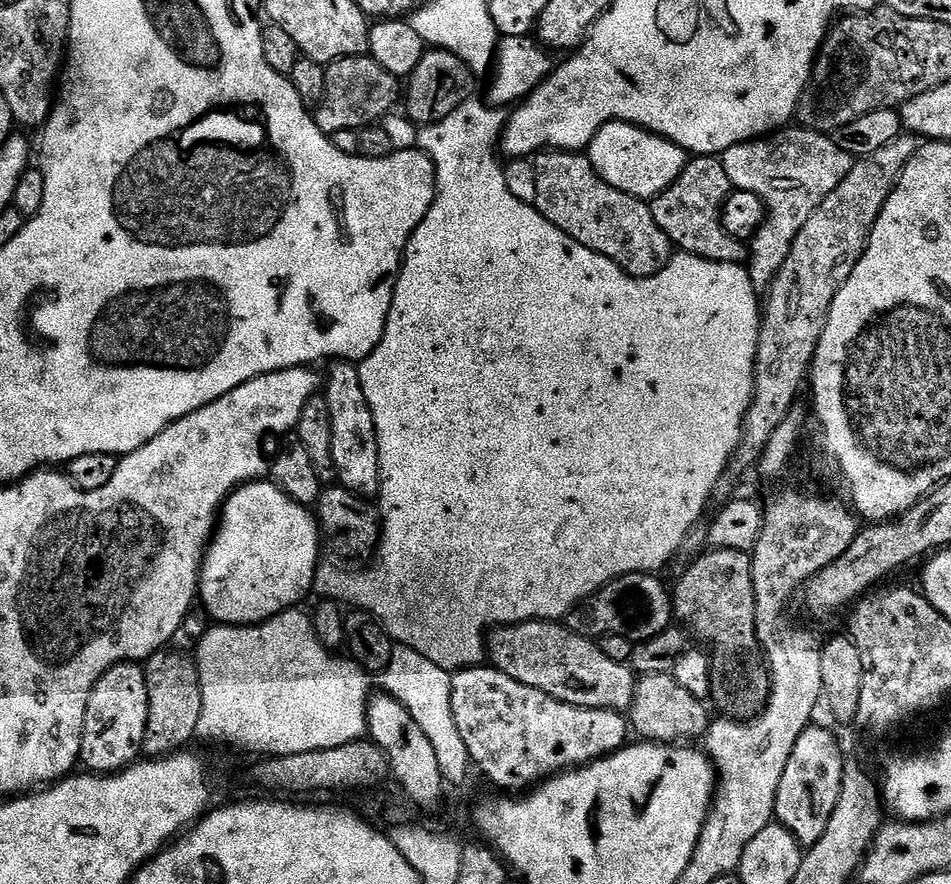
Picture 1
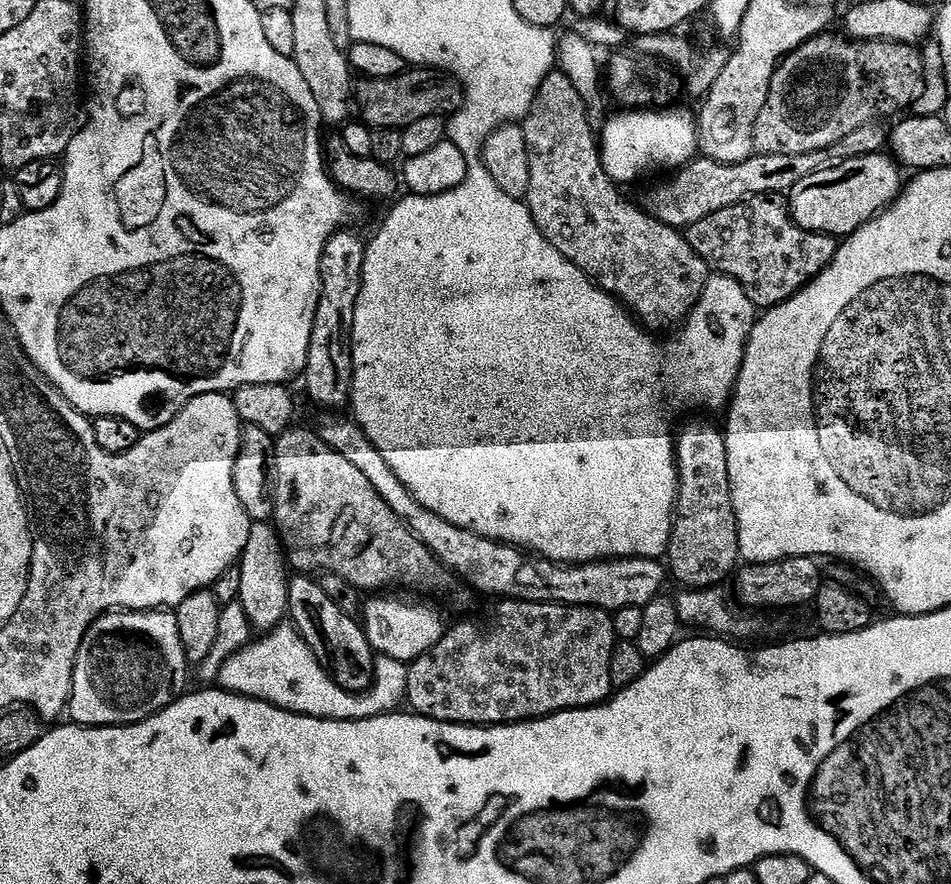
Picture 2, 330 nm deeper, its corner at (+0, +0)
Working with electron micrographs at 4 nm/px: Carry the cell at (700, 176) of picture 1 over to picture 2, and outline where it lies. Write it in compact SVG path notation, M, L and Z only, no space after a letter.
M783 195L751 196L749 200L738 202L734 206L726 206L726 210L718 210L718 214L710 214L710 218L702 218L702 222L694 222L694 226L686 229L690 246L708 263L713 273L729 276L746 290L746 298L758 310L776 308L796 295L801 288L807 288L819 276L833 258L838 247L837 237L827 236L821 232L802 230L795 222L788 209L788 201Z

